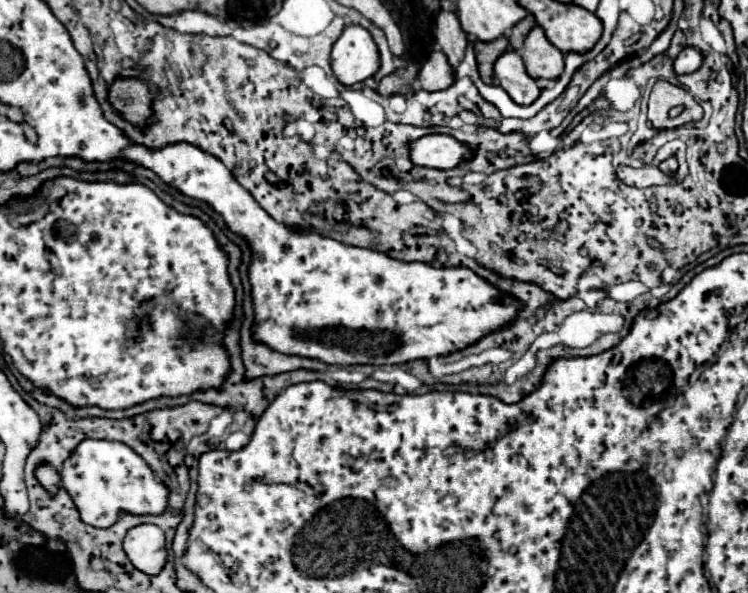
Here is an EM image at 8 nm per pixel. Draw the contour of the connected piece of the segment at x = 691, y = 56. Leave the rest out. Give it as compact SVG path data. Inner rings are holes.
M686 47L678 53L678 57L674 59L674 71L678 75L684 75L684 73L694 73L698 67L702 65L702 53L694 47Z

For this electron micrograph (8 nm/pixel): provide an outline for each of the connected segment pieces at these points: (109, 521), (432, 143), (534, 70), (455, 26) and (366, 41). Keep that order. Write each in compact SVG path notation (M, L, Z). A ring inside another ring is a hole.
M84 439L60 467L60 485L72 497L80 519L92 527L112 527L120 511L132 515L160 515L166 511L166 485L156 479L148 463L120 441Z
M426 135L414 141L410 149L412 149L412 163L430 169L456 169L462 163L462 159L470 159L470 147L466 147L466 143L450 135Z
M534 27L518 51L532 79L556 79L564 71L564 53L560 53L544 35L542 27Z
M440 11L436 17L436 41L446 53L452 67L458 67L458 63L464 59L464 51L468 45L466 33L462 31L458 17L450 11Z
M348 25L332 47L332 71L334 71L336 79L342 85L350 87L354 83L360 83L360 81L372 77L378 71L378 67L380 67L380 55L378 55L378 47L376 47L372 35L360 25Z

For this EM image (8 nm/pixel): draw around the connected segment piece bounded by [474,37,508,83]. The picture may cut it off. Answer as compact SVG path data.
M498 37L490 43L486 41L476 41L474 43L474 51L476 51L476 61L478 61L478 71L484 83L492 83L492 69L496 59L508 49L508 39L506 37Z

